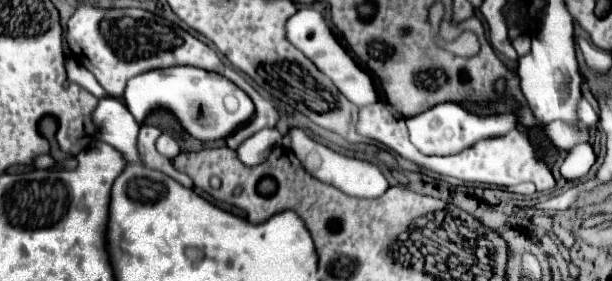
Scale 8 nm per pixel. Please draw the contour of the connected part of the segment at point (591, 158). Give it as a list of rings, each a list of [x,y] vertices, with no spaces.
[[[580,144],[568,152],[568,158],[562,164],[562,176],[566,180],[578,180],[588,174],[594,162],[596,162],[596,156],[592,152],[592,146]]]

